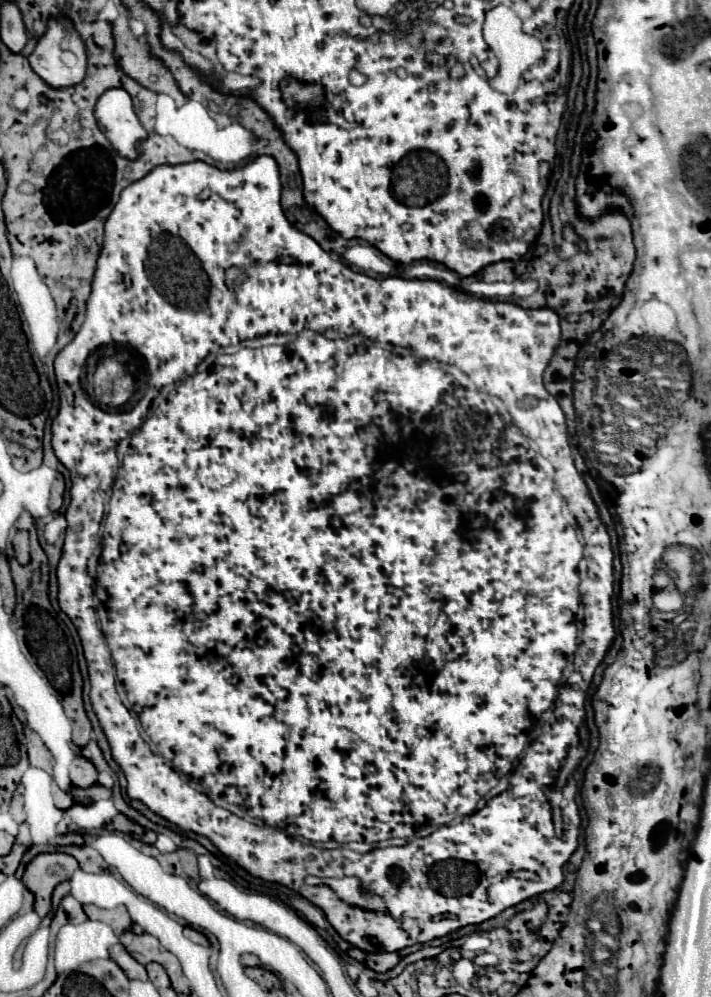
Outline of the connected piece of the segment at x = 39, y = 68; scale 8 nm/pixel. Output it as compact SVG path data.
M60 15L60 17L50 17L46 33L38 39L34 51L28 57L32 69L52 87L72 87L80 83L86 75L86 47L74 29L74 23Z

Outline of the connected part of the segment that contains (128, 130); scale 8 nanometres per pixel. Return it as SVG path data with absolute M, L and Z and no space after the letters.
M122 87L106 89L96 103L96 119L112 147L120 155L136 159L140 153L138 145L148 137L148 133L134 113L130 93Z

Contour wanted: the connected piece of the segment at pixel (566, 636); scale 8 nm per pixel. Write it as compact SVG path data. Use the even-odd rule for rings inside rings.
M258 155L258 157L256 157L256 159L252 159L252 161L250 161L250 163L246 163L246 165L244 165L244 167L236 167L236 169L230 169L230 171L224 171L224 169L216 169L216 167L214 167L214 165L208 165L208 163L204 163L204 161L192 161L192 163L186 163L186 165L184 165L184 163L178 163L178 165L158 165L158 167L154 167L154 169L152 169L152 171L150 171L150 173L148 173L148 175L144 175L144 177L142 177L142 179L138 179L138 181L134 181L134 183L130 183L130 185L128 185L128 187L126 187L126 189L124 189L124 191L122 191L122 195L120 195L120 201L118 201L118 203L116 203L116 207L114 207L114 211L112 211L112 213L110 213L110 217L108 217L108 219L106 219L106 239L104 239L104 247L102 247L102 253L100 253L100 257L98 257L98 267L96 267L96 273L94 273L94 281L92 281L92 295L90 295L90 299L88 299L88 307L86 307L86 321L84 321L84 325L82 325L82 329L80 329L80 331L78 331L78 333L76 333L76 337L74 337L74 341L72 341L72 343L68 343L68 345L66 345L66 347L64 347L64 349L62 349L62 351L60 351L60 353L58 353L58 357L56 357L56 363L54 363L54 367L56 367L56 379L58 379L58 383L60 383L60 387L62 387L62 385L68 385L68 387L70 387L70 389L72 389L72 393L74 393L74 397L62 397L62 405L60 405L60 411L58 411L58 417L56 417L56 419L54 419L54 423L52 423L52 447L54 447L54 453L56 453L56 457L58 457L58 459L60 459L60 461L62 461L62 463L64 463L64 465L66 465L66 467L68 467L68 471L70 471L70 475L72 475L72 489L70 489L70 497L72 497L72 501L70 501L70 507L68 507L68 509L66 509L66 521L68 521L68 527L66 527L66 535L64 535L64 549L62 549L62 557L60 557L60 563L58 563L58 587L60 587L60 589L58 589L58 603L60 603L60 609L62 609L62 611L64 611L64 613L66 613L66 615L68 615L68 617L70 617L70 621L72 621L72 623L74 623L74 627L76 627L76 629L78 629L78 635L80 635L80 641L82 641L82 649L84 649L84 657L86 657L86 661L88 661L88 677L89 677L89 681L90 681L90 694L89 694L89 697L90 697L90 701L91 701L91 703L92 703L92 707L93 707L93 710L94 710L94 713L96 713L96 715L98 715L98 721L100 721L100 727L102 727L102 729L104 729L104 733L106 733L106 739L108 739L108 743L110 743L110 749L112 749L112 757L114 757L114 761L116 761L116 763L118 763L118 765L120 765L120 769L122 769L122 771L124 771L124 775L126 775L126 781L128 781L128 787L126 787L126 791L128 791L128 795L130 795L130 797L132 797L132 799L140 799L140 801L144 801L144 803L146 803L146 805L148 805L148 807L150 807L150 809L152 809L152 811L154 811L154 813L158 813L158 815L162 815L162 817L164 817L164 819L168 819L168 821L170 821L170 823L174 823L174 825L178 825L178 827L180 827L180 829L184 829L184 831L194 831L194 833L198 833L198 835L204 835L204 837L208 837L208 839L210 839L210 841L212 841L212 843L214 843L214 845L216 845L216 847L218 847L218 849L220 849L220 851L222 851L222 853L224 853L224 855L228 855L228 857L232 857L232 859L234 859L234 861L236 861L236 863L240 863L240 865L242 865L242 867L244 867L244 869L246 869L246 871L248 871L248 873L252 873L252 875L254 875L254 877L260 877L260 879L264 879L264 881L272 881L272 883L280 883L280 885L286 885L286 887L290 887L290 889L294 889L294 891L296 891L296 893L300 893L300 895L302 895L302 897L306 897L306 899L308 899L308 901L310 901L310 903L314 903L314 905L316 905L316 907L320 907L320 909L322 909L322 911L324 911L324 915L326 915L326 919L328 919L328 921L330 921L330 925L332 925L332 927L334 927L334 929L336 929L336 931L338 931L338 933L340 933L340 937L342 937L342 939L346 939L346 941L348 941L348 943L350 943L350 945L354 945L354 947L360 947L360 949L364 949L364 951L376 951L376 949L382 949L382 951L400 951L400 949L404 949L404 947L408 947L408 945L412 945L412 943L414 943L414 941L412 941L412 939L410 939L410 937L408 937L408 933L406 933L406 931L404 931L404 929L402 929L402 927L400 927L400 925L398 925L398 919L400 919L400 917L410 917L410 919L416 919L416 921L418 921L418 925L420 925L420 933L418 933L418 939L416 939L416 943L428 943L428 941L432 941L432 939L436 939L436 937L444 937L444 935L448 935L448 933L452 933L452 931L454 931L454 929L460 929L460 927L464 927L464 925L476 925L476 923L482 923L482 921L486 921L486 919L492 919L492 917L496 917L496 915L498 915L498 913L500 913L500 911L504 911L504 909L506 909L506 907L512 907L512 905L516 905L516 903L520 903L520 901L524 901L524 899L528 899L528 897L534 897L534 895L540 895L540 893L544 893L544 891L552 891L552 889L556 889L556 887L558 887L558 885L560 885L560 883L562 883L562 881L564 881L564 871L562 871L562 867L564 867L564 863L566 863L566 861L568 861L568 859L570 859L570 855L572 855L572 853L574 853L574 849L576 849L576 845L578 845L578 829L580 829L580 815L578 815L578 807L576 807L576 801L574 801L574 797L576 797L576 781L574 781L574 779L566 779L566 783L564 783L564 785L562 785L562 787L560 787L560 793L562 793L562 803L560 803L560 809L562 809L562 833L560 833L560 835L558 835L558 833L556 833L556 829L554 829L554 817L552 817L552 807L550 807L550 801L548 801L548 793L550 793L550 791L552 791L552 789L556 789L556 787L558 787L558 779L560 779L560 769L562 769L562 765L564 765L564 761L566 761L566 757L568 757L568 751L570 751L570 747L572 747L572 745L586 745L586 743L584 743L584 741L582 741L582 739L580 739L580 727L582 727L582 723L584 723L584 699L586 699L586 691L588 691L588 685L590 685L590 681L592 681L592 675L594 675L594 671L596 671L596 667L598 667L598 665L600 665L600 663L602 663L602 659L604 659L604 655L606 655L606 653L608 653L608 649L610 649L610 645L612 645L612 641L614 641L614 637L616 637L616 631L614 631L614 615L612 615L612 599L610 599L610 597L612 597L612 585L614 585L614 575L612 575L612 573L614 573L614 571L612 571L612 549L610 549L610 537L608 537L608 531L606 531L606 527L604 527L604 523L602 523L602 521L600 521L600 517L598 517L598 511L596 511L596 507L594 507L594 503L592 503L592 499L590 499L590 495L588 495L588 489L586 489L586 485L584 485L584 481L582 481L582 477L580 477L580 475L578 475L578 471L576 471L576 467L574 467L574 461L572 461L572 455L570 455L570 445L568 445L568 433L566 433L566 417L564 417L564 413L562 413L562 409L560 409L560 405L558 405L558 401L556 401L556 399L554 399L554 397L552 397L552 395L550 395L550 393L548 393L548 391L546 391L546 389L544 389L544 383L542 383L542 375L544 375L544 369L546 369L546 367L548 367L548 363L550 363L550 359L552 359L552 355L554 355L554 351L556 351L556 347L558 347L558 345L560 345L560 321L558 321L558 315L556 315L556 313L554 313L554 311L552 311L552 309L548 309L548 307L542 307L542 309L522 309L522 307L520 307L520 305L516 305L516 303L506 303L506 301L488 301L488 299L480 299L480 297L474 297L474 295L470 295L470 293L464 293L464 291L458 291L458 289L454 289L454 287L450 287L450 285L446 285L446 283L440 283L440 281L432 281L432 279L402 279L402 277L384 277L384 279L376 279L376 277L368 277L368 275L364 275L364 273L356 273L356 271L352 271L352 269L350 269L350 267L348 267L348 265L346 265L346 263L342 263L342 261L340 261L340 259L336 259L336 257L334 257L334 255L330 255L330 253L326 253L326 251L324 251L324 249L322 249L322 247L320 247L320 245L318 245L318 243L316 243L316 241L314 241L314 239L312 239L312 237L308 237L308 235L304 235L304 233L302 233L302 231L298 231L298 229L296 229L296 227L292 227L292 225L290 225L290 221L288 221L288 219L286 219L286 215L284 215L284 211L282 211L282 205L280 205L280 193L282 193L282 185L280 185L280 169L278 169L278 163L276 163L276 159L274 159L274 157L270 157L270 155ZM228 271L232 271L232 277L230 277L230 279L228 279L228 275L226 275L226 273L228 273ZM262 335L288 335L288 343L284 343L284 345L278 345L278 343L276 343L276 345L264 345L264 347L256 347L256 349L250 349L250 347L242 347L242 349L240 349L240 351L238 351L238 353L232 353L232 355L218 355L218 357L216 357L216 361L214 361L214 363L212 363L212 365L210 365L210 367L208 367L208 371L202 371L202 373L196 373L196 367L198 367L198 365L200 365L200 363L202 363L202 361L204 361L204 359L206 359L206 357L208 357L208 355L210 355L210 353L216 353L216 351L218 351L218 349L220 349L220 347L226 347L226 345L234 345L234 343L240 343L240 341L242 341L242 339L254 339L254 337L262 337ZM112 341L122 341L122 343L130 343L130 345L132 345L132 347L134 347L134 349L136 349L136 351L138 351L138 353L140 353L140 355L142 355L142 357L144 357L144 359L146 359L146 363L148 363L148 373L150 373L150 381L148 381L148 391L146 391L146 395L144 395L144 397L142 397L142 399L140 399L140 403L138 403L138 405L136 405L136 407L134 407L134 409L132 409L132 411L128 411L128 413L106 413L106 411L102 411L102 409L100 409L100 407L94 407L94 405L92 405L92 403L90 403L90 401L88 401L88 399L86 399L86 393L84 393L84 391L82 391L82 385L80 385L80 375L82 375L82 369L84 369L84 365L86 365L86 359L88 359L88 355L90 355L90 353L92 353L92 351L94 351L94 349L98 349L98 347L100 347L100 345L102 345L102 343L112 343ZM176 381L182 381L182 383L180 383L180 385L176 385L176 387L174 387L174 389L172 389L172 391L170 391L170 393L168 393L168 397L166 397L166 401L164 401L164 403L160 403L160 405L158 405L158 407L154 407L154 409L152 409L152 411L150 411L150 403L152 403L152 401L154 401L154 399L156 399L156 397L158 397L158 393L160 393L160 389L162 389L162 387L166 387L166 385L174 385L174 383L176 383ZM128 435L130 435L130 449L128 449L128 453L126 453L126 455L124 455L124 461L122 461L122 465L120 465L120 469L118 469L118 471L116 471L116 447L118 447L118 443L120 443L120 441L122 441L122 439L124 439L124 437L128 437ZM478 467L480 467L480 489L478 489L478 487L476 487L476 475L474 475L474 471L472 471L472 469L478 469ZM402 477L412 477L412 479L410 479L410 481L408 481L408 483L400 483L400 485L402 485L402 487L398 487L398 479L402 479ZM112 483L114 483L114 489L112 489L112 495L107 495L107 501L106 501L106 499L105 499L105 502L104 502L104 495L106 495L106 489L108 489L108 487L110 487L110 485L112 485ZM466 493L468 493L468 495L478 495L478 499L472 499L472 501L462 501L462 499L464 499L464 497L468 497L468 495L466 495ZM562 497L564 497L564 499L566 499L566 503L568 503L568 509L570 509L570 511L572 511L572 515L574 515L574 517L576 517L576 521L578 521L578 527L580 527L580 531L582 531L582 535L584 535L584 541L586 541L586 547L584 547L584 561L582 561L582 565L580 565L580 571L582 571L582 573L584 573L584 575L582 575L582 581L586 581L586 585L588 585L588 589L586 589L586 591L584 591L584 593L580 593L580 591L578 591L578 583L580 583L580 577L578 577L578 573L576 573L576 569L578 569L578 561L580 561L580 559L582 559L582 545L580 545L580 541L578 541L578 537L576 537L576 531L572 531L572 525L570 525L570 523L568 523L568 521L566 521L566 517L564 517L564 513L562 513L562 507L564 507L564 501L562 501ZM109 500L110 500L110 503L109 503L109 510L108 510L108 513L107 513L107 515L106 515L106 527L101 527L101 529L100 529L100 537L98 537L98 525L100 525L100 519L102 519L102 511L104 511L104 507L105 507L105 512L104 512L104 514L105 514L105 513L106 513L106 510L107 510L107 504L108 504L108 502L109 502ZM100 541L102 541L102 546L101 546L101 551L100 551L100 552L99 552L99 553L100 553L100 560L99 560L99 561L98 561L98 566L97 566L97 575L96 575L96 578L92 578L92 577L90 577L90 575L88 575L88 571L86 571L86 563L88 563L88 557L90 557L90 555L92 555L92 553L94 553L94 551L96 551L96 547L98 547L98 545L100 545ZM128 709L129 709L129 710L133 710L133 712L132 712L132 713L134 713L134 714L135 714L135 715L137 715L137 717L138 717L138 721L139 721L139 725L138 725L138 727L139 727L139 731L140 731L140 733L141 733L141 734L142 734L142 735L138 735L138 727L136 727L136 719L134 719L134 715L132 715L132 713L130 713L130 711L128 711ZM546 713L548 713L548 717L546 717L546 721L548 721L548 719L550 719L550 723L544 723L544 725L542 725L542 733L540 733L540 735L538 735L538 737L536 737L536 739L534 739L534 741L530 741L530 745L528 745L528 731L532 731L532 727L534 727L534 725L536 725L536 723L538 723L538 721L542 721L542 717L544 717L544 715L546 715ZM510 771L512 771L512 775L510 775L510 787L508 787L508 789L506 789L506 791L502 791L502 793L500 793L500 795L496 795L496 797L492 797L492 799L490 799L490 801L488 801L488 803L486 803L486 805L484 805L484 807L482 807L482 809L476 809L476 807L478 807L478 801L480 801L480 799L484 799L484 797L486 797L486 793L488 793L488 791L490 791L490 789L494 789L494 787L496 787L496 785L498 785L498 781L500 781L500 779L502 779L502 777L504 777L504 775L506 775L506 773L510 773ZM458 817L462 817L462 821L460 821L460 825L448 825L448 823L452 823L452 821L454 821L454 819L458 819ZM432 825L438 825L438 829L436 829L436 831L434 831L434 833L430 833L430 835L426 835L426 837L420 837L420 831L422 831L422 829L424 829L424 827L432 827ZM288 833L294 833L294 835L300 835L300 837L310 837L310 839L312 839L312 841L329 841L329 842L327 842L327 843L324 843L324 845L323 845L323 848L325 848L325 849L324 849L324 851L318 851L318 849L312 849L312 845L302 845L302 843L298 843L298 841L294 841L294 839L292 839L292 837L290 837L290 835L288 835ZM392 837L414 837L414 839L412 839L412 841L410 841L410 843L406 843L406 845L402 845L402 847L384 847L384 849L373 849L373 848L374 848L374 845L372 845L372 844L369 844L369 843L380 843L380 841L386 841L386 839L392 839ZM331 842L332 842L332 844L333 844L333 843L334 843L334 842L335 842L335 845L336 845L336 848L338 848L338 847L347 847L347 848L350 848L350 849L352 849L352 850L354 850L354 851L356 851L356 852L358 852L358 853L356 853L356 852L354 852L354 851L350 851L350 849L336 849L336 851L328 851L328 849L329 849L329 848L330 848L330 844L331 844ZM306 875L354 875L354 877L358 877L358 879L360 879L360 881L362 881L362 885L364 885L364 887L368 887L368 889L372 889L372 891L374 891L374 893L376 893L376 895L380 895L380 897L384 897L384 901L386 901L386 907L388 907L388 911L386 911L386 913L384 913L384 915L356 915L356 907L348 907L348 905L346 905L346 903L344 903L344 901L342 901L342 899L338 899L338 897L336 897L336 895L334 895L334 891L332 891L332 889L330 889L330 887L326 887L326 885L306 885L306 881L304 881L304 879L306 879Z

